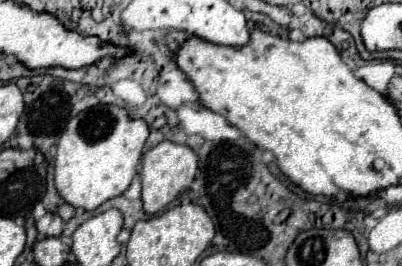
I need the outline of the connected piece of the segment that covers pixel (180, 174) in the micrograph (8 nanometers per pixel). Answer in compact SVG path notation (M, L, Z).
M162 141L156 147L152 147L142 161L142 171L140 171L140 181L142 181L142 203L144 203L144 213L154 215L162 211L166 205L170 205L178 195L190 189L194 175L198 169L198 155L186 147L186 145L176 145L172 141Z

